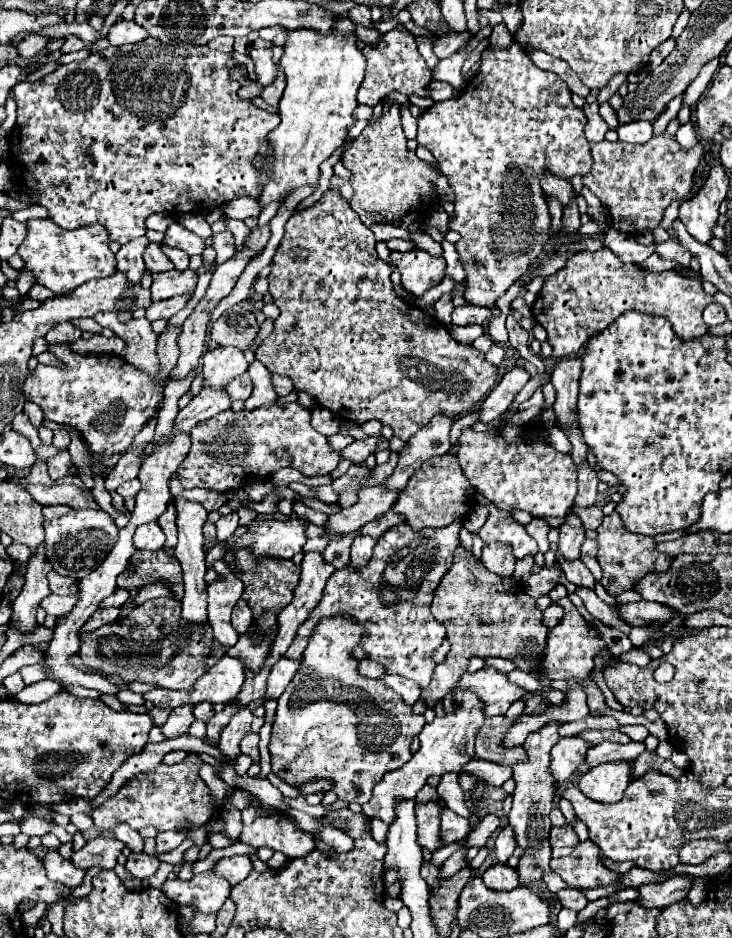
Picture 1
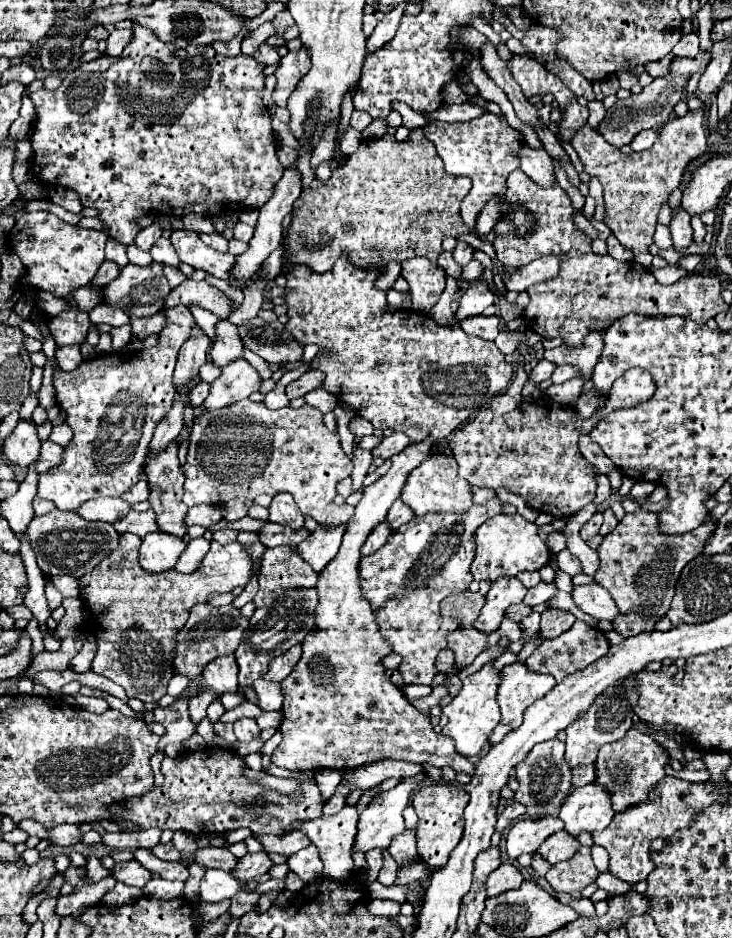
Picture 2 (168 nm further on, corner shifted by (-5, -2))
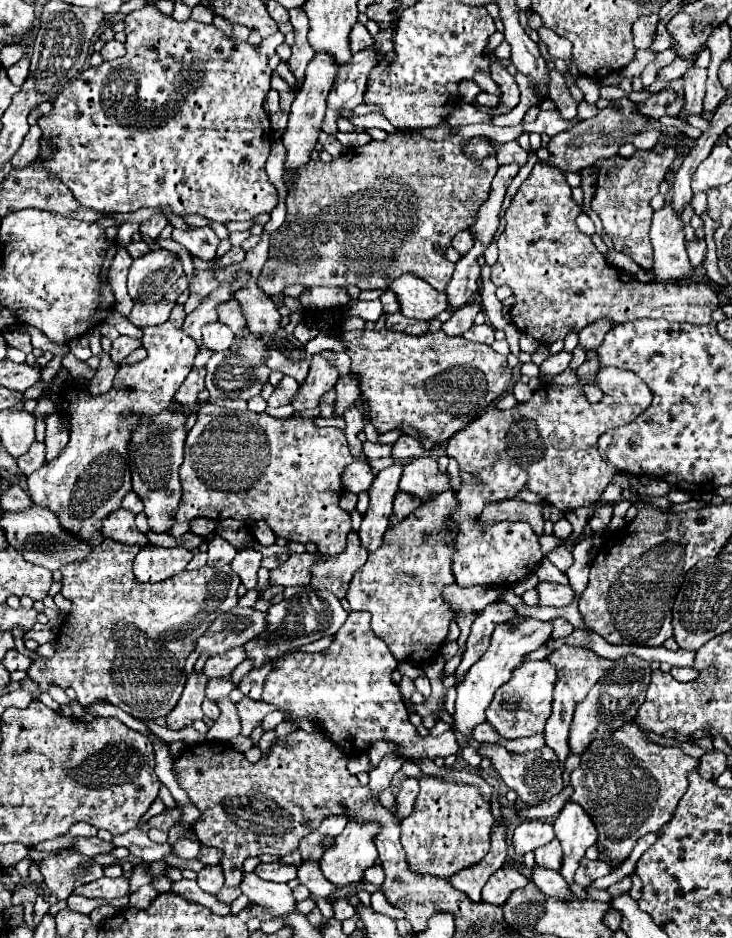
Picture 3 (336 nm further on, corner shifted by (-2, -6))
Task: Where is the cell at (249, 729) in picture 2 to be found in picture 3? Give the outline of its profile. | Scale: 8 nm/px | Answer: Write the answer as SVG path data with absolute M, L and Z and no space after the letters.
M228 696L220 698L216 704L220 708L220 716L216 718L214 726L208 730L206 738L210 742L230 742L240 734L240 718L236 712L236 704Z

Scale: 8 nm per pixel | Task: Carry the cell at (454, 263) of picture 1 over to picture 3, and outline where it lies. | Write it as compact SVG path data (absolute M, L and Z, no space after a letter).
M464 230L462 234L456 234L456 236L454 236L454 240L452 240L452 246L454 246L454 250L456 250L460 256L464 256L464 254L470 250L470 246L472 246L470 232L468 232L468 230Z

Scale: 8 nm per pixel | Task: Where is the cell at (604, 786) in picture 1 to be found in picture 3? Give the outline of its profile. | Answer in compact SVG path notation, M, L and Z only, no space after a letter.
M568 800L554 822L554 832L564 850L560 874L568 880L570 890L578 892L580 886L574 886L572 876L574 876L574 870L578 868L578 860L584 856L586 848L594 846L598 842L596 824L586 814L586 810L582 806L578 806L578 802Z

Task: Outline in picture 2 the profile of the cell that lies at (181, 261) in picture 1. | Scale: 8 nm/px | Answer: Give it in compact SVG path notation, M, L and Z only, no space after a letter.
M159 238L153 244L153 250L149 250L149 254L157 262L163 262L167 266L179 266L179 258L177 258L177 254L173 250L173 244L167 238Z

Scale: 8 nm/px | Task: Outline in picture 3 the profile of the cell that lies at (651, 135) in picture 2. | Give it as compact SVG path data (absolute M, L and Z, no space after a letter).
M646 130L646 132L640 132L640 134L632 140L632 144L634 144L636 148L648 150L648 148L652 148L652 146L658 142L658 138L660 138L660 132L658 132L658 130Z

